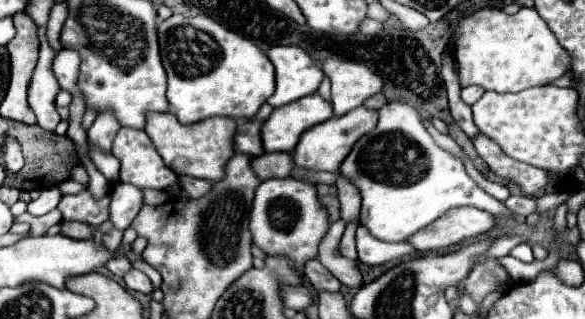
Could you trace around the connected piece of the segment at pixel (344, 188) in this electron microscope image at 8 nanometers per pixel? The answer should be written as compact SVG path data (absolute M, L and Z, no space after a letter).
M345 177L337 179L337 191L339 191L339 201L341 201L341 219L345 223L359 221L359 209L361 209L361 197L357 189L345 181Z

